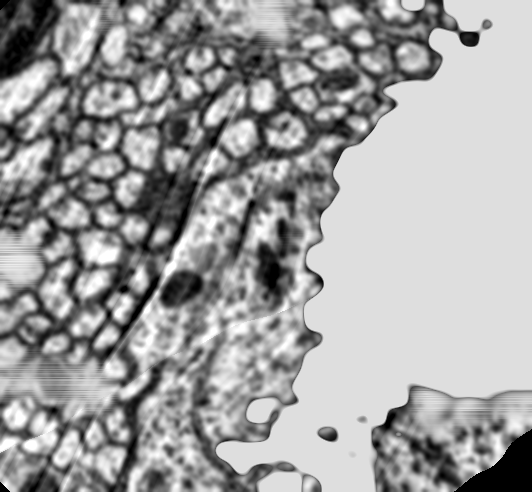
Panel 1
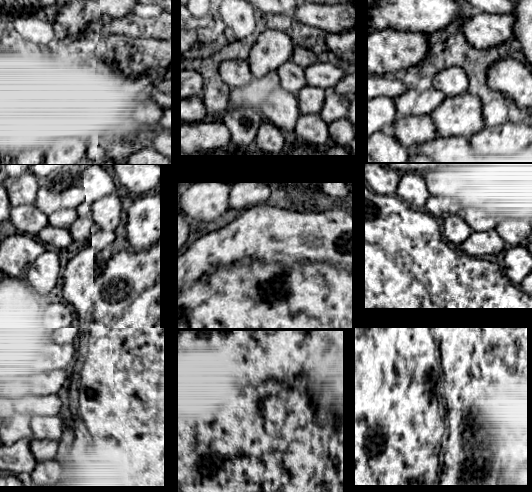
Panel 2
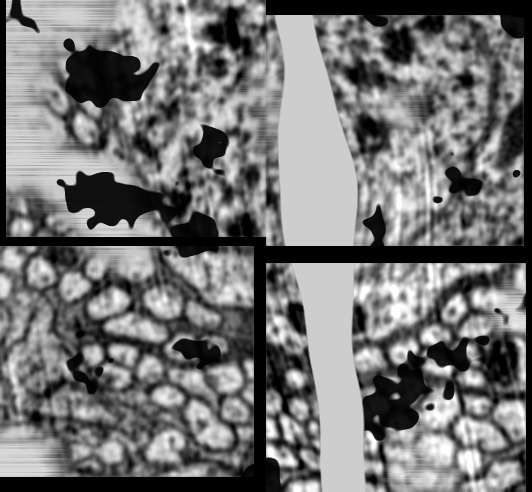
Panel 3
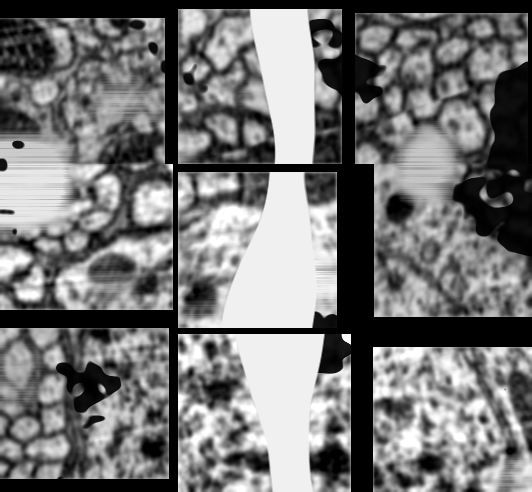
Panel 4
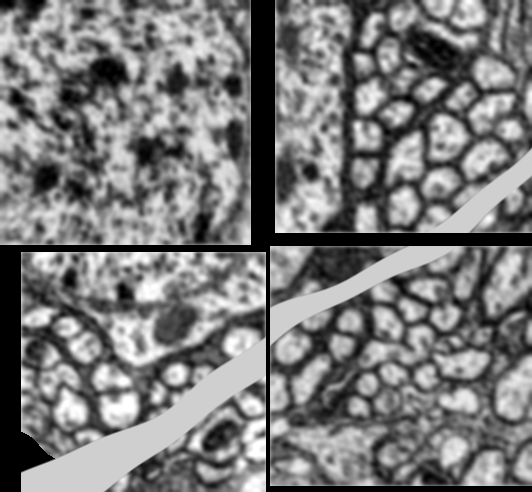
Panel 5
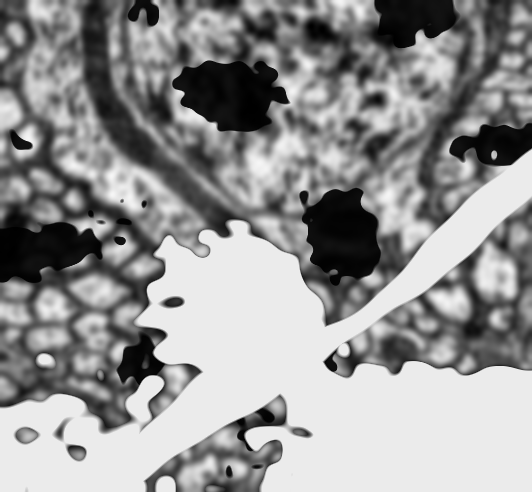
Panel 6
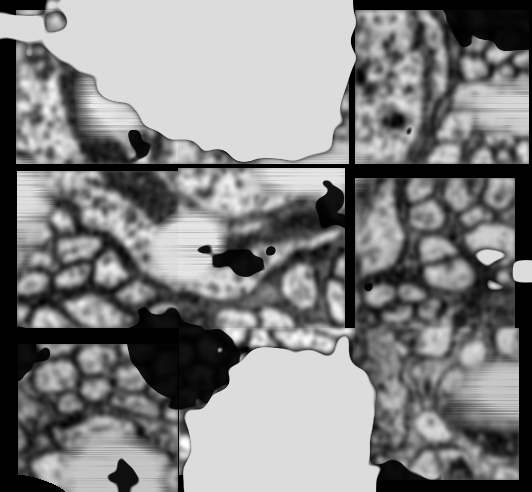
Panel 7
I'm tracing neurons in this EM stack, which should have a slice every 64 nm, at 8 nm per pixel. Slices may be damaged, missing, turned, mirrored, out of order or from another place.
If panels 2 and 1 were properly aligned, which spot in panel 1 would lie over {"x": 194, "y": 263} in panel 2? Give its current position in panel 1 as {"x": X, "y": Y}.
{"x": 280, "y": 174}

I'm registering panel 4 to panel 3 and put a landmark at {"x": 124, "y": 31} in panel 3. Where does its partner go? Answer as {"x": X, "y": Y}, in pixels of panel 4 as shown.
{"x": 90, "y": 439}

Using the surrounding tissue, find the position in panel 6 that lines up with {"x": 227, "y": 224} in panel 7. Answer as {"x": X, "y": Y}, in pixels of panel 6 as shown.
{"x": 251, "y": 208}

